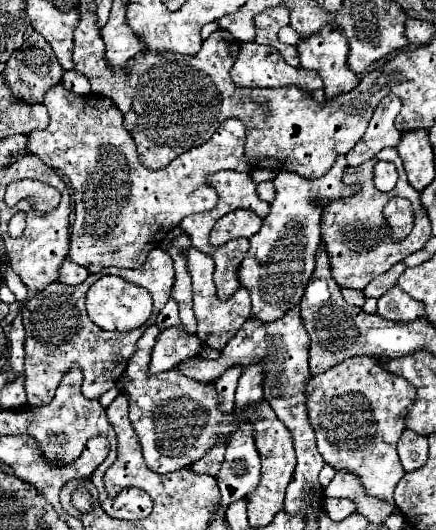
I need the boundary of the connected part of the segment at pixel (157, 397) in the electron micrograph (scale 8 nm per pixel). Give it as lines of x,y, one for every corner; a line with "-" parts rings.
153,325
137,341
137,351
129,359
125,371
129,383
119,385
119,389
123,395
127,395
129,419
133,421
133,429
141,439
147,467
157,473
173,473
199,461
209,447
219,441
219,437
223,437
225,443
229,441
229,415
219,411
221,401
215,385
201,385
201,381
185,377
177,367
147,377
149,357
159,333
161,329

